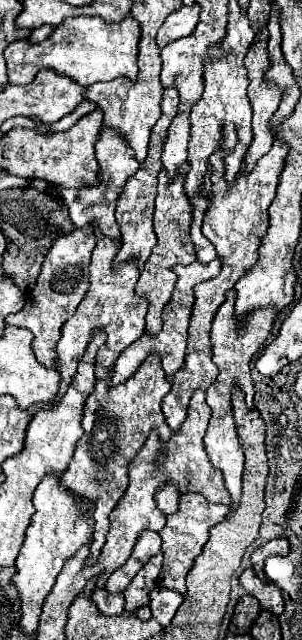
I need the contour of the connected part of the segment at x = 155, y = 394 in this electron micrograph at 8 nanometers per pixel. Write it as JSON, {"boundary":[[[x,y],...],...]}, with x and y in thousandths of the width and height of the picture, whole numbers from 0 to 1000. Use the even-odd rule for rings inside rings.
{"boundary":[[[497,552],[483,564],[457,573],[430,595],[364,605],[364,592],[325,592],[311,611],[291,617],[272,645],[272,667],[278,680],[258,686],[245,714],[205,742],[205,758],[232,761],[232,767],[285,777],[318,780],[311,798],[311,845],[298,855],[291,877],[318,877],[331,858],[351,845],[358,833],[358,805],[397,783],[424,758],[424,727],[437,723],[444,711],[470,702],[490,686],[497,670],[530,670],[530,689],[556,689],[570,670],[550,667],[536,648],[536,620],[563,611],[563,598],[536,580],[523,552]]]}

